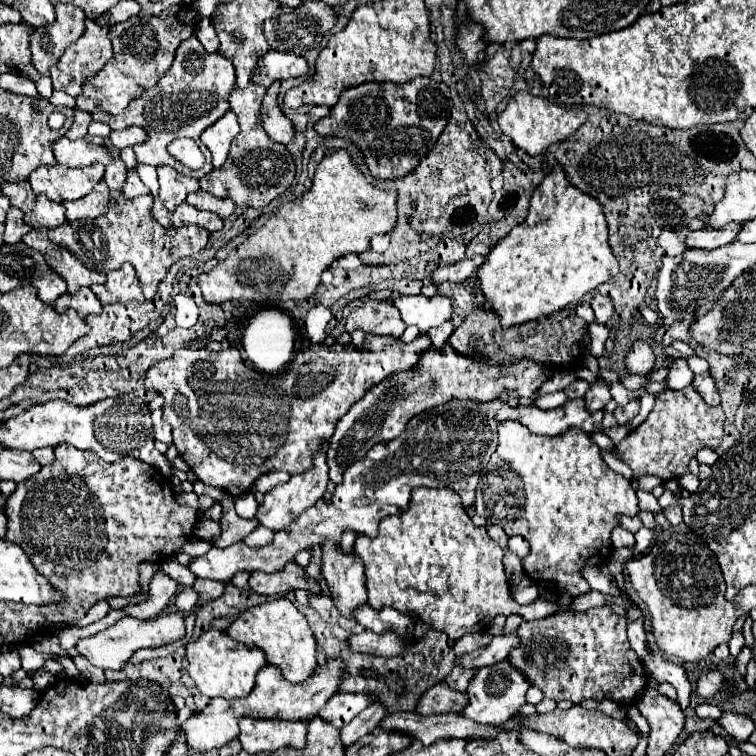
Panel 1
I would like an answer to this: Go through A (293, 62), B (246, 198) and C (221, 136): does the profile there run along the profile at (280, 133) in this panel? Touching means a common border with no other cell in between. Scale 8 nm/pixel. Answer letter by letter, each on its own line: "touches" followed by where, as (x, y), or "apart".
A: touches (273, 83)
B: touches (262, 124)
C: apart

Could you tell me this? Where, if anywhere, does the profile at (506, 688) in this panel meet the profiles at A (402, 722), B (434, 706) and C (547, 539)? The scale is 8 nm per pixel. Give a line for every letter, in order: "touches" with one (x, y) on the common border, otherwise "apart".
A: touches (478, 721)
B: touches (466, 702)
C: apart

